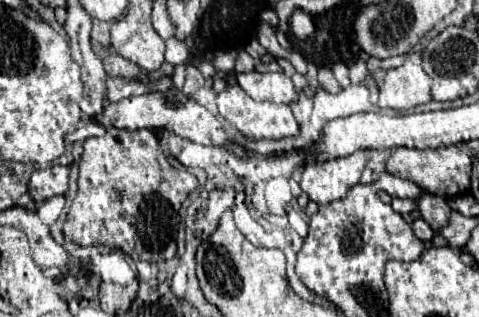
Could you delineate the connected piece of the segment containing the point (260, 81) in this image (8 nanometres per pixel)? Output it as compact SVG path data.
M237 73L237 83L255 101L291 103L297 99L293 81L285 73Z

